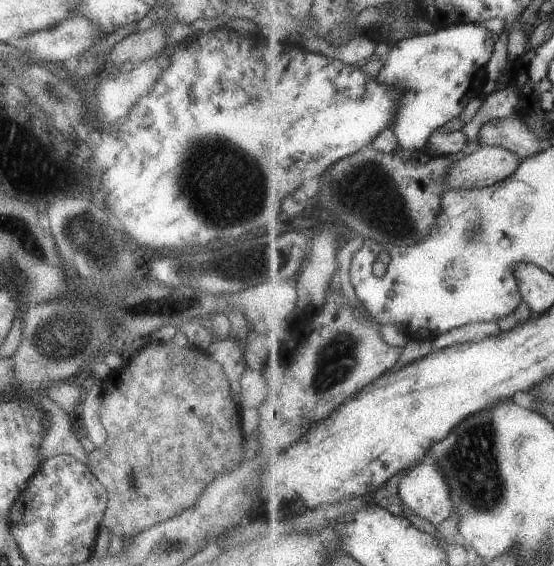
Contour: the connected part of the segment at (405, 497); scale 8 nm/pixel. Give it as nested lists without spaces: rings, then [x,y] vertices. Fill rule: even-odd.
[[[419,464],[400,480],[399,495],[402,501],[421,517],[439,527],[453,515],[456,503],[452,487],[439,464]]]

